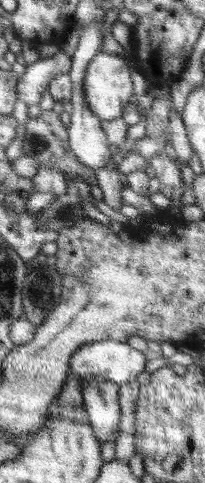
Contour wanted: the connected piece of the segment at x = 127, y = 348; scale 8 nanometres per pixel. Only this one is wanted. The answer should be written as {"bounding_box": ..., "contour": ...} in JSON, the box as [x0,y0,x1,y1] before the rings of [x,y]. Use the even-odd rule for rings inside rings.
{"bounding_box":[68,340,146,390],"contour":[[[106,340],[106,341],[98,341],[98,342],[91,342],[90,344],[81,346],[78,350],[76,350],[76,352],[74,354],[72,354],[72,356],[69,358],[69,366],[68,366],[68,375],[73,374],[73,378],[77,378],[77,381],[79,382],[79,384],[81,385],[81,390],[82,390],[82,384],[83,382],[85,382],[85,378],[89,378],[89,376],[91,374],[93,374],[94,376],[100,376],[105,378],[105,380],[112,380],[114,381],[116,384],[122,384],[123,382],[130,382],[132,380],[135,380],[140,374],[142,374],[142,372],[144,371],[144,366],[146,366],[146,355],[145,351],[138,351],[134,348],[132,348],[127,342],[120,342],[118,340]]]}

